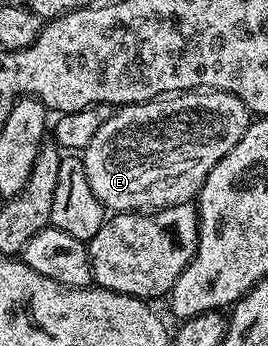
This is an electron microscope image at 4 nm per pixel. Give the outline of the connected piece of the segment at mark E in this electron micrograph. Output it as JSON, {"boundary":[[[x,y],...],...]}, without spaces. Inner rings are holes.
{"boundary":[[[187,89],[185,93],[153,97],[151,101],[115,108],[108,123],[96,131],[92,143],[88,143],[81,154],[92,195],[96,195],[103,210],[111,214],[145,213],[193,202],[202,190],[208,171],[240,143],[251,120],[252,114],[246,104],[236,99],[236,95],[219,89]]]}

